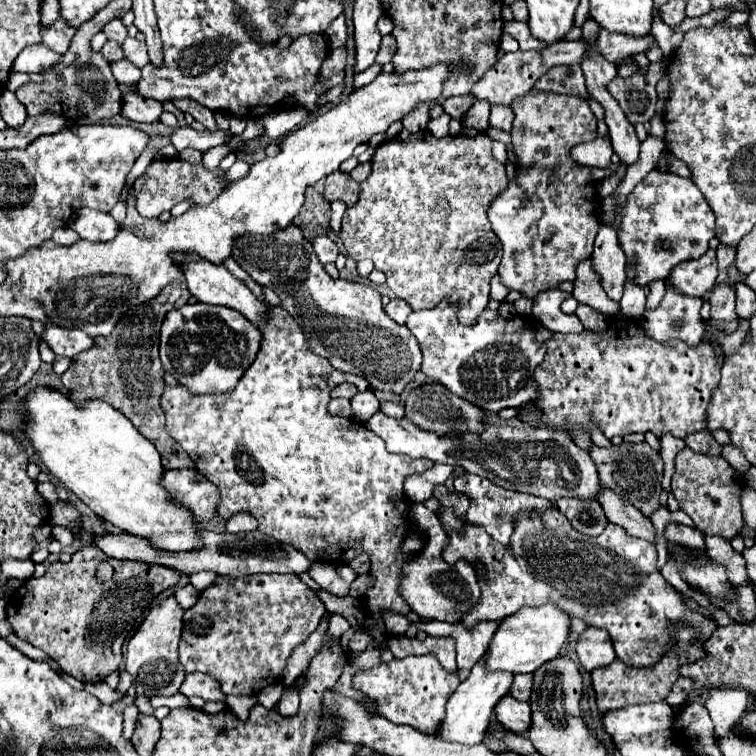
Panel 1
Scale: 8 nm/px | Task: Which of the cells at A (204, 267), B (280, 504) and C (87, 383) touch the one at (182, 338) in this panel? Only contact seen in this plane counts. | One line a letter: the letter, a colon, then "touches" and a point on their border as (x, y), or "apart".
A: touches (230, 308)
B: touches (237, 381)
C: touches (159, 335)

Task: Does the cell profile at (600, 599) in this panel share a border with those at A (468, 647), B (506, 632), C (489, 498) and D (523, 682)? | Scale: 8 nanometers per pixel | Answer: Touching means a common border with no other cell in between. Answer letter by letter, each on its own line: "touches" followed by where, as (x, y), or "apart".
A: touches (477, 623)
B: touches (538, 606)
C: touches (513, 521)
D: apart

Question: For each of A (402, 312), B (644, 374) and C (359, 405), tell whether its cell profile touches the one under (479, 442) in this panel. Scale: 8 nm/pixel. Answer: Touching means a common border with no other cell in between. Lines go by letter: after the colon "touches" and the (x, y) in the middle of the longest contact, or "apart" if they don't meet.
A: apart
B: touches (557, 429)
C: touches (372, 416)

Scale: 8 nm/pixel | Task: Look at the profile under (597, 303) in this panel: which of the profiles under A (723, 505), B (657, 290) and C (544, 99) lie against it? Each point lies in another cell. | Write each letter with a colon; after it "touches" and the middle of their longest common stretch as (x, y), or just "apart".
A: apart
B: apart
C: touches (577, 265)

